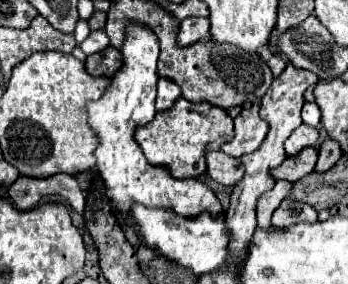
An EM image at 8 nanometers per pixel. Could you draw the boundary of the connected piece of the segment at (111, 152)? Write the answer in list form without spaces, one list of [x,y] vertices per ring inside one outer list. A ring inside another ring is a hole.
[[[132,22],[126,26],[126,38],[122,44],[122,68],[112,76],[112,82],[104,96],[88,106],[88,124],[98,138],[96,158],[98,170],[106,182],[110,198],[114,200],[116,216],[126,224],[132,204],[154,206],[162,210],[171,210],[184,217],[196,217],[204,212],[208,214],[222,214],[222,204],[218,202],[216,194],[202,184],[198,178],[174,178],[168,168],[154,166],[144,158],[142,148],[134,140],[134,128],[138,124],[146,124],[154,118],[156,108],[156,62],[160,52],[160,42],[154,30],[142,22]]]

